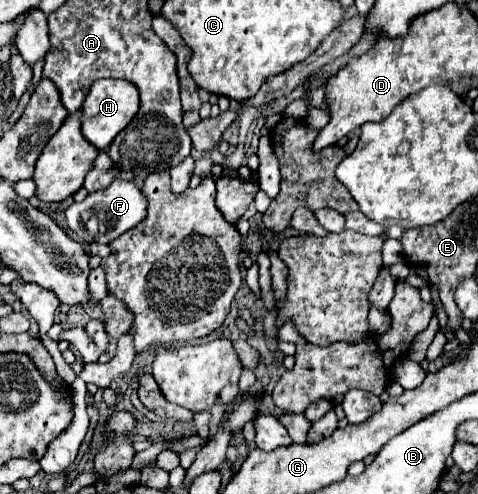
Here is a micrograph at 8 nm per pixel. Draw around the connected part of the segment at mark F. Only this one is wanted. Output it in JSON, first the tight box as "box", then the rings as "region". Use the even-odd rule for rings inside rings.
{"box":[66,179,146,243],"region":[[[116,179],[116,183],[110,183],[106,189],[88,193],[88,197],[84,201],[72,203],[66,209],[68,227],[78,237],[82,237],[86,243],[92,243],[92,241],[96,241],[96,243],[110,243],[112,239],[120,237],[124,231],[136,227],[144,217],[146,217],[146,199],[144,199],[142,191],[134,183],[122,181],[122,179]],[[90,221],[96,221],[94,229],[88,227]]]}

